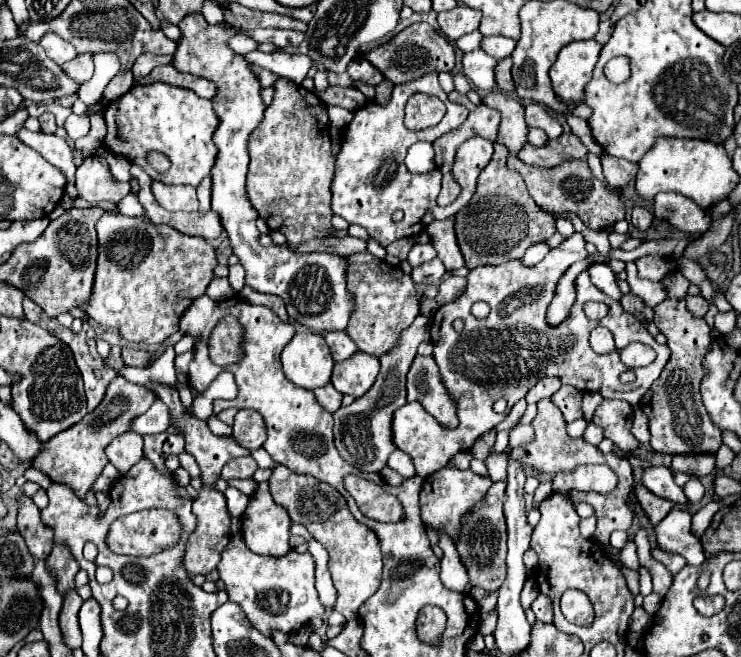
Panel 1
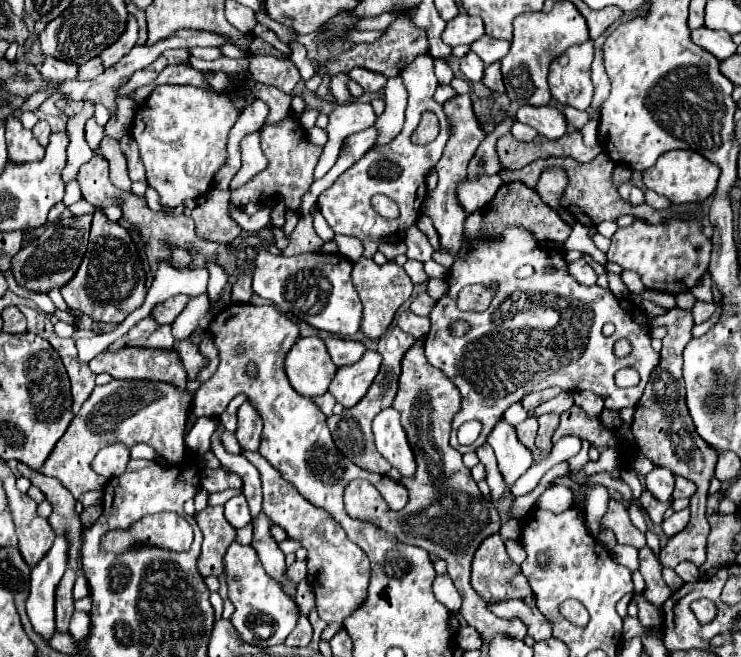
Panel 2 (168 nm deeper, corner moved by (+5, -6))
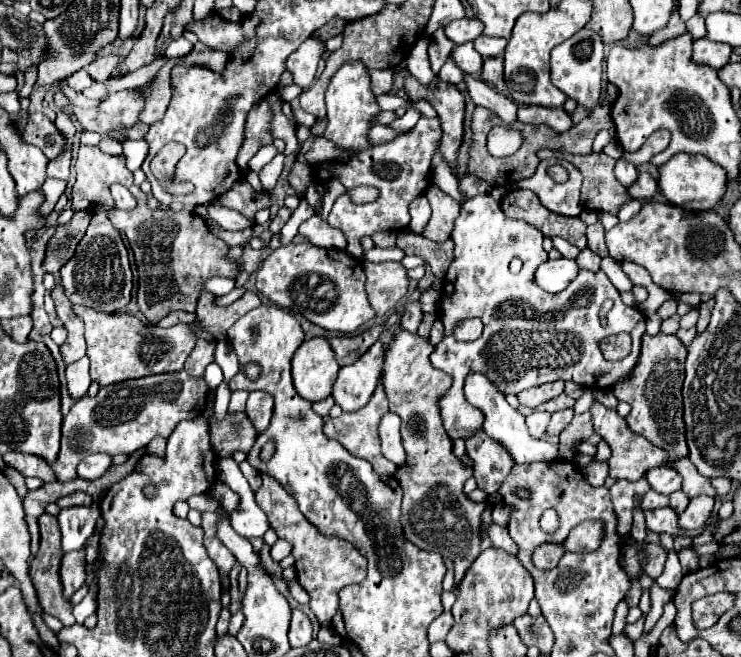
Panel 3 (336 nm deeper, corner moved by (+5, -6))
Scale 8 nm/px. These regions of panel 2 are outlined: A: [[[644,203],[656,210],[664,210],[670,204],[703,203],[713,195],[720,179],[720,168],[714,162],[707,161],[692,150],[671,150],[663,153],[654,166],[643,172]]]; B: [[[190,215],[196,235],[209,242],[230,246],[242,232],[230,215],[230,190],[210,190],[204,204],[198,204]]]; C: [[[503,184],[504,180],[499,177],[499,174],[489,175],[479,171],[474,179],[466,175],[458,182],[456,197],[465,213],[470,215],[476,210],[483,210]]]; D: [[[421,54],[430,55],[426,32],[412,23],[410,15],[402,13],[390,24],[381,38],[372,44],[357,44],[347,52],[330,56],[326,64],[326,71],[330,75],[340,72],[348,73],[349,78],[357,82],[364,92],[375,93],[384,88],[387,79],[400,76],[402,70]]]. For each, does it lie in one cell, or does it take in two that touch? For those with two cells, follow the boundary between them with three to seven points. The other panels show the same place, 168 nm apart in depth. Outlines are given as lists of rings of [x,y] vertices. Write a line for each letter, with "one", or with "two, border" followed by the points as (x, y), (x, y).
A: two, border (644, 189), (653, 189), (671, 203)
B: one
C: one
D: two, border (347, 72), (354, 66), (365, 67), (382, 73), (388, 78)

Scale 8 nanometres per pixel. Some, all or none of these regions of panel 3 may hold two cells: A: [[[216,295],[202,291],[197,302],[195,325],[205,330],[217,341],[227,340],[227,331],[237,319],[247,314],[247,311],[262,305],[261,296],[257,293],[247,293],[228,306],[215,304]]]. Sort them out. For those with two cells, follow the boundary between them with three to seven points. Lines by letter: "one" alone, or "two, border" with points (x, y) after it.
A: one

